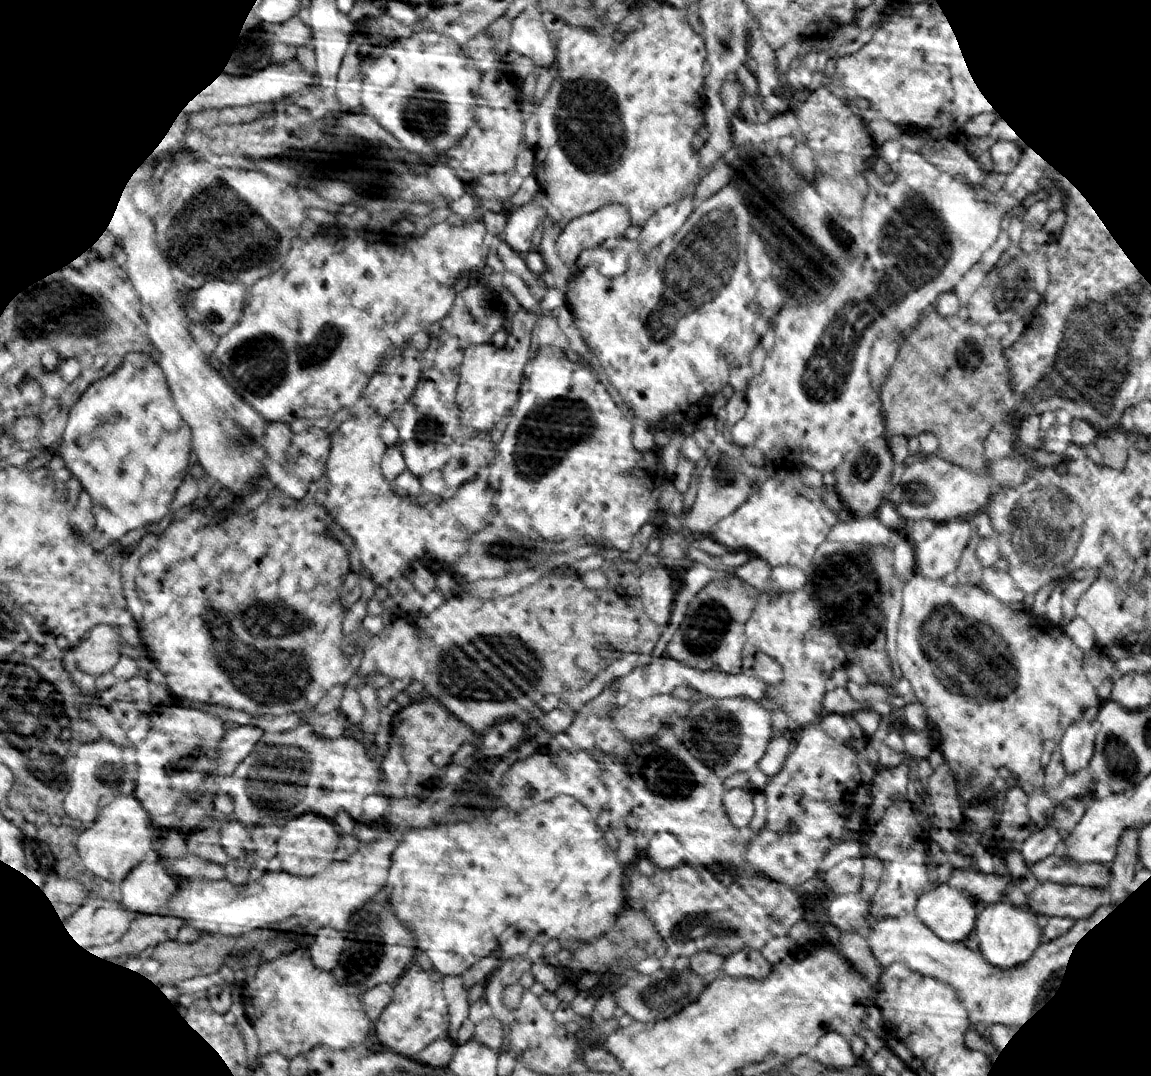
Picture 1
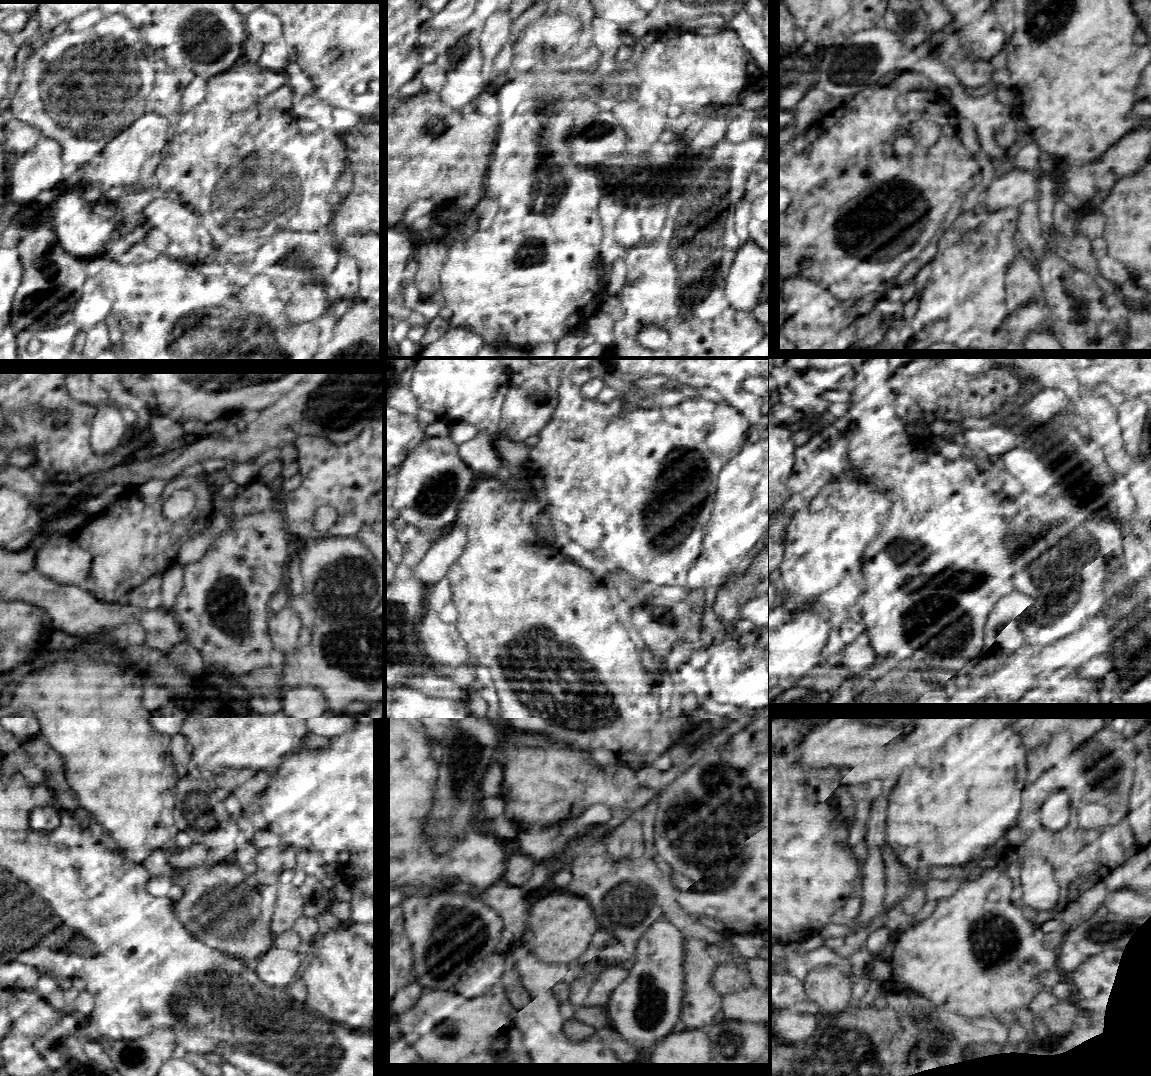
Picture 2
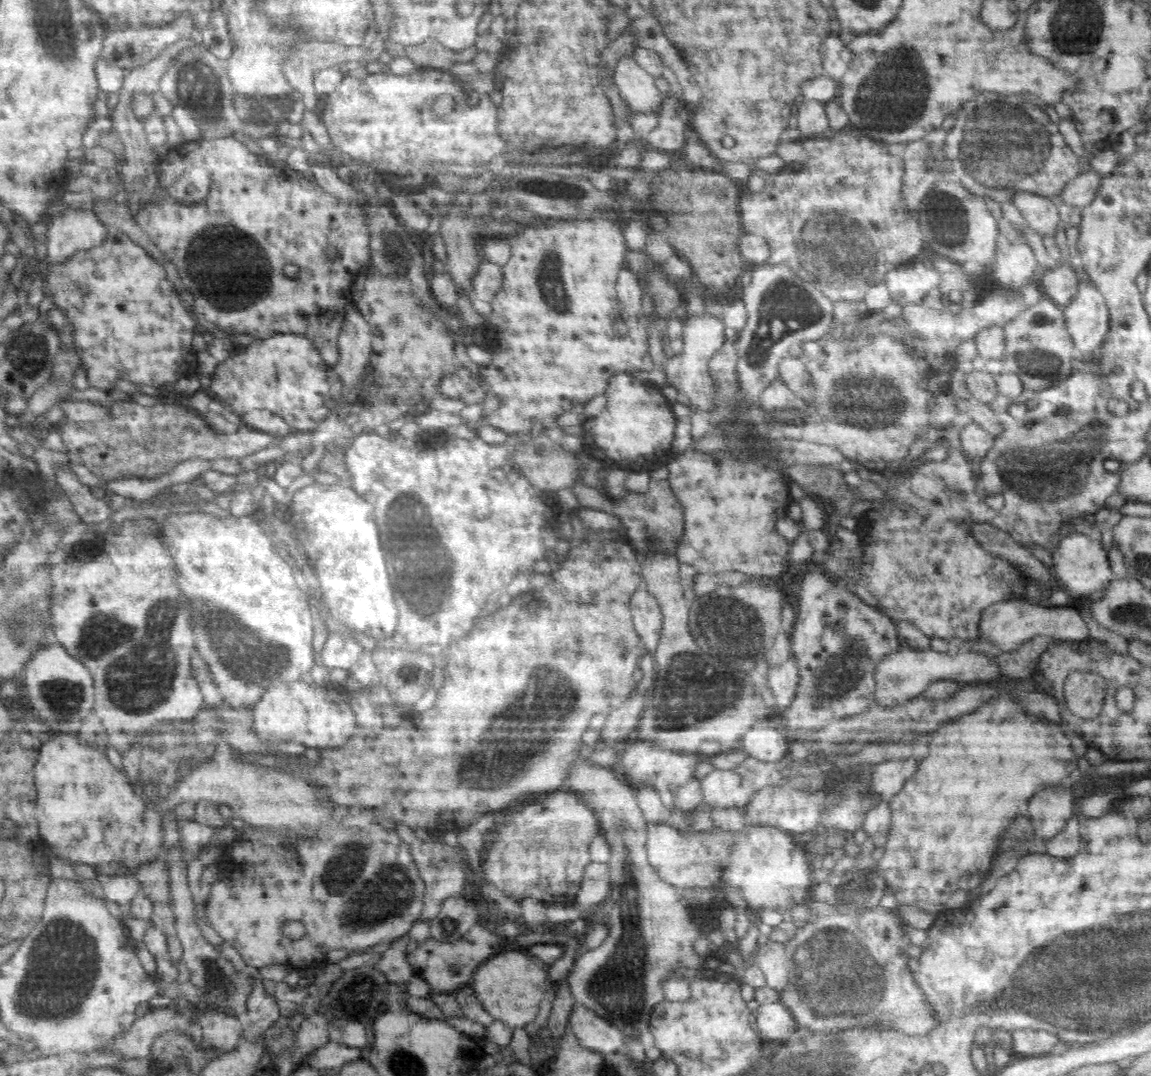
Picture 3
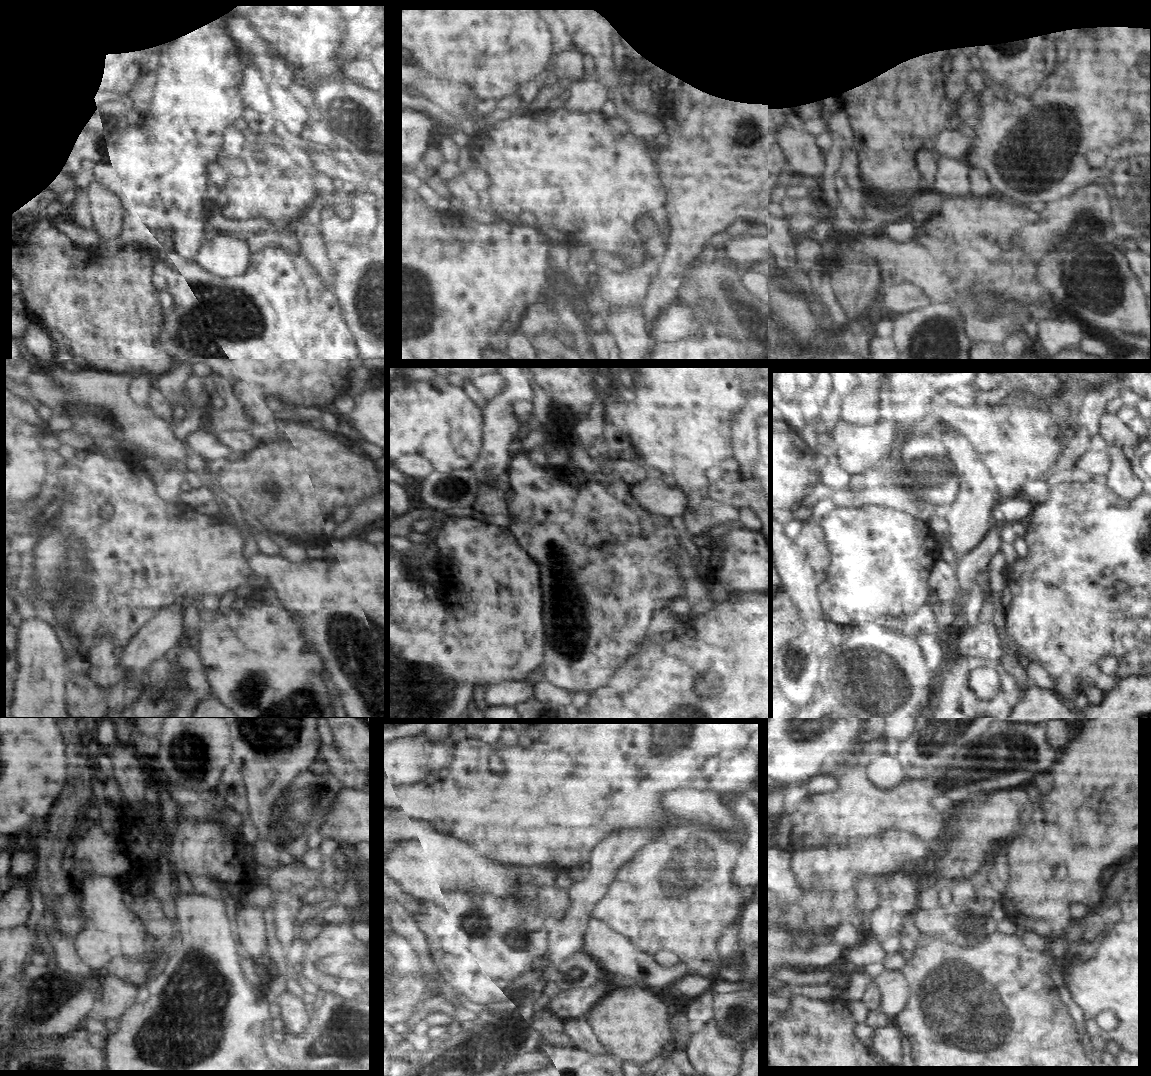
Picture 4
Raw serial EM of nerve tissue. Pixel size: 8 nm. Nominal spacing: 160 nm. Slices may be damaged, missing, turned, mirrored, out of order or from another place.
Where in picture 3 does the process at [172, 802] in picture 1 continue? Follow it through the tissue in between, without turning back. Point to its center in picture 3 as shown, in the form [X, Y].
[333, 1055]

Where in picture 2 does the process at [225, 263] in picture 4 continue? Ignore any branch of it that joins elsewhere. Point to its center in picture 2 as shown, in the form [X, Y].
[1018, 186]

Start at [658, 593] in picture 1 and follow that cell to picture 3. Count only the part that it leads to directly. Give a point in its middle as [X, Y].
[646, 612]

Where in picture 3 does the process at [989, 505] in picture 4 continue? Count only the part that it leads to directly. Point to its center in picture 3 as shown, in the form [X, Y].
[794, 373]

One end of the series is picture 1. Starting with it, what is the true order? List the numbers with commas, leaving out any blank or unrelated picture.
1, 2, 3, 4

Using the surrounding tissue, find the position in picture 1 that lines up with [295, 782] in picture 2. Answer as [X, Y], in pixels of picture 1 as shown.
[592, 914]

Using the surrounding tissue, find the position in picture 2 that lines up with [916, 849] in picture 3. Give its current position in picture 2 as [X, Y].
[149, 791]

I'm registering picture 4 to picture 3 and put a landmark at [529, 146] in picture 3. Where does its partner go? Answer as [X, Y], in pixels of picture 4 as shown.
[696, 184]

